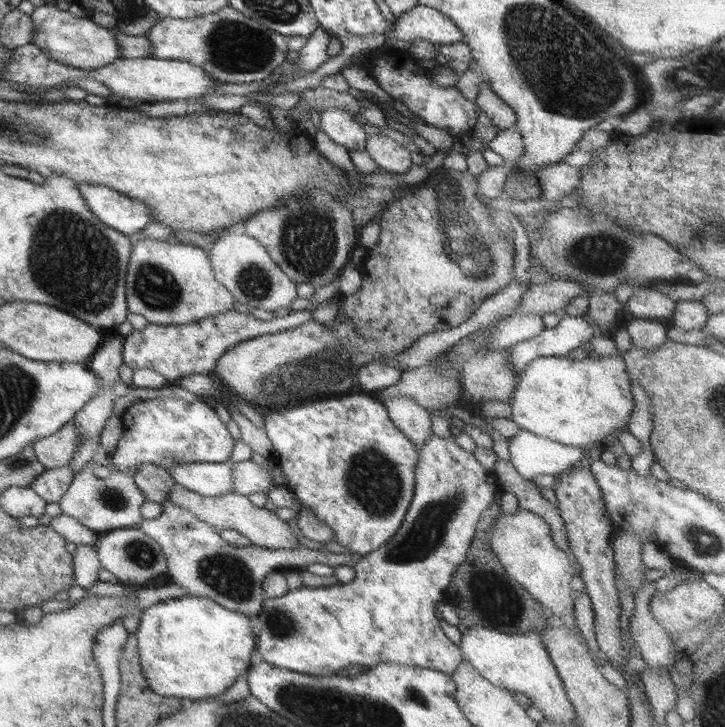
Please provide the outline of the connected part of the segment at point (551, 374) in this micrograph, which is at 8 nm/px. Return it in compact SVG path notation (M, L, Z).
M620 354L591 359L570 359L570 357L550 355L536 357L519 374L517 385L508 402L512 406L511 421L520 429L526 429L564 446L584 448L604 440L613 434L617 428L626 425L635 407L631 391L631 378L628 374L625 360Z

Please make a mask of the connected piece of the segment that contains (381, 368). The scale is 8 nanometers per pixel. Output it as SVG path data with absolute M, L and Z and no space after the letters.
M374 360L357 372L356 382L366 394L377 394L382 389L396 384L402 371L388 366L382 361Z

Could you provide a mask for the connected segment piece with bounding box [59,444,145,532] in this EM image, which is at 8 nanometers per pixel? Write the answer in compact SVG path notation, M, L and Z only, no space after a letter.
M100 445L95 458L72 479L60 499L60 508L64 514L96 532L132 528L143 520L140 506L144 504L145 494L136 486L134 476L122 474L115 468Z

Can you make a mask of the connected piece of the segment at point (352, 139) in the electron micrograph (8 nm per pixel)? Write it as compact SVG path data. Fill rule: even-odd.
M334 107L324 109L321 115L321 127L330 139L344 146L348 152L365 149L369 135L363 124L356 121L350 111Z

